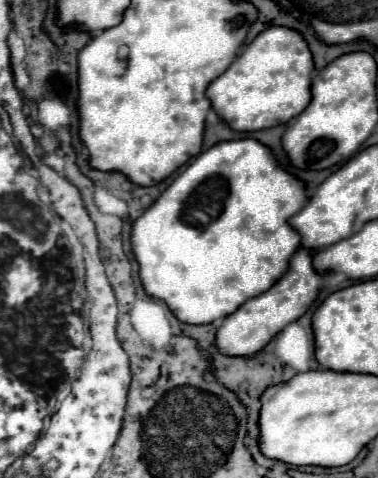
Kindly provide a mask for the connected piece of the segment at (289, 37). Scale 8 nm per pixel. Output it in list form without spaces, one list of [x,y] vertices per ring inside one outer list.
[[[269,27],[249,43],[229,69],[207,87],[205,95],[215,113],[241,133],[261,131],[291,121],[307,105],[307,81],[313,71],[313,57],[303,37],[285,27]]]

